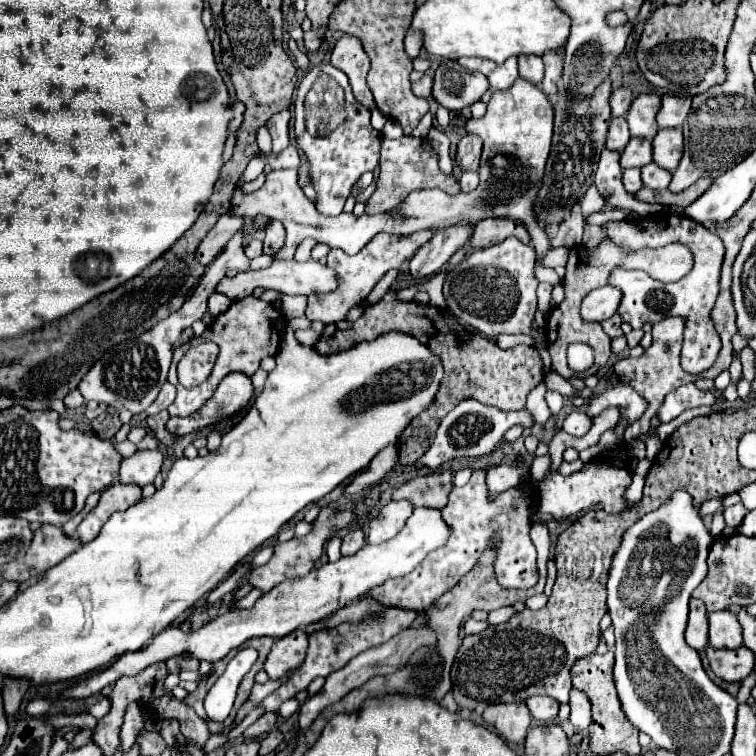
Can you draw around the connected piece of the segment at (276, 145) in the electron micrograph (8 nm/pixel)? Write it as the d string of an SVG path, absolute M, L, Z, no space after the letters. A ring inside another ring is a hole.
M275 114L275 118L271 118L267 122L267 126L273 136L273 152L271 154L279 154L283 148L289 146L289 118L279 118L279 114Z

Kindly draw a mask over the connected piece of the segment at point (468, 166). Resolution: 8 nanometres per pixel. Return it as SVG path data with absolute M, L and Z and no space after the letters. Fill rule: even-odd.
M473 134L463 136L457 146L457 156L455 156L457 166L461 170L477 170L479 158L481 158L481 140Z

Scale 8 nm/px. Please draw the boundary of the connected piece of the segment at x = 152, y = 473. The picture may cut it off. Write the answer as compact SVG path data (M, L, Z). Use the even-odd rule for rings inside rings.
M139 450L131 458L125 458L121 462L119 478L123 484L153 484L155 476L161 472L163 456L159 450Z

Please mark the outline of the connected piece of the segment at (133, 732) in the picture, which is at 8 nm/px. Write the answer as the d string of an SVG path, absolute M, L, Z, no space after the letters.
M131 703L125 714L125 724L121 730L121 740L123 740L123 754L131 750L135 744L137 734L143 730L147 716L143 713L142 708L137 703Z

